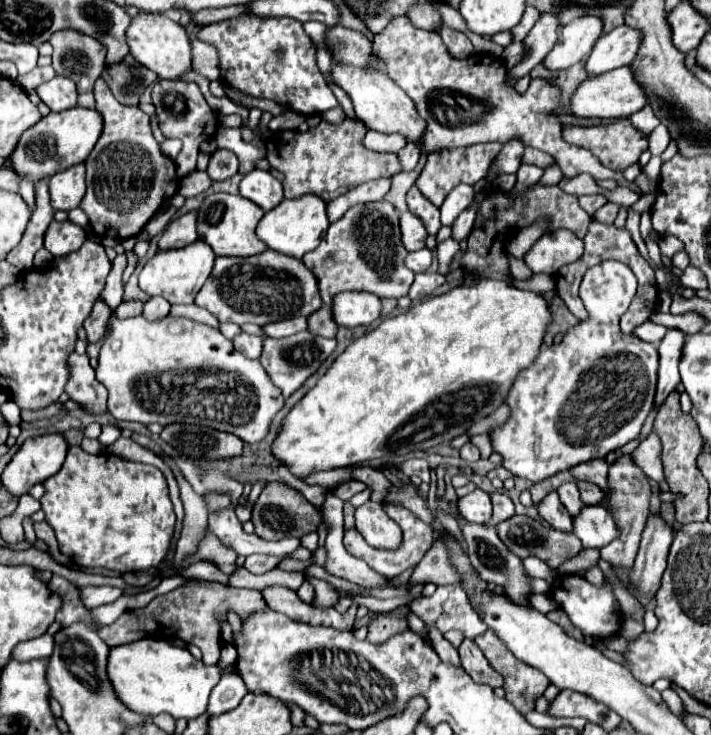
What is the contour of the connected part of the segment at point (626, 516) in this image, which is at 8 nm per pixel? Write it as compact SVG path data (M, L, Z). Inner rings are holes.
M628 455L620 457L612 467L610 467L610 475L608 475L608 483L610 483L610 493L606 495L606 509L614 515L616 525L620 529L620 537L616 541L612 541L610 545L606 545L600 555L604 561L608 561L612 567L618 569L630 569L634 565L634 557L640 545L640 535L642 529L646 525L646 517L648 513L648 497L650 497L650 485L648 485L648 477L642 473L640 467L636 467L632 463L632 459Z

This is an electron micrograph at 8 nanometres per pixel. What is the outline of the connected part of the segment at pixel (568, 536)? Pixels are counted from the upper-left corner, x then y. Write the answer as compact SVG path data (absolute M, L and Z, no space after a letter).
M514 515L514 517L510 517L510 521L504 521L502 525L498 525L498 535L500 535L502 543L520 559L526 559L528 555L536 555L542 561L546 561L552 569L558 569L564 561L576 557L582 551L582 543L578 541L578 537L574 533L558 533L556 529L540 525L538 521L534 521L526 515Z

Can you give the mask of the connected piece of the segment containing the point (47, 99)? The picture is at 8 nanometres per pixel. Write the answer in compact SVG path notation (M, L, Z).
M56 75L48 83L42 83L36 89L36 93L42 99L42 103L46 103L50 107L50 111L72 109L72 107L76 107L76 99L78 99L74 81L66 81L66 77L60 77L60 75Z

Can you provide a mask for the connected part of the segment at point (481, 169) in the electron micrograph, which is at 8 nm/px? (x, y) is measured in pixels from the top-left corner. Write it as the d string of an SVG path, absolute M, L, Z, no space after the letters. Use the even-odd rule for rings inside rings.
M480 143L480 145L470 145L470 147L458 147L458 149L448 149L446 153L432 153L428 157L428 163L422 171L422 175L416 181L416 187L422 191L426 199L430 199L436 207L442 205L446 195L460 183L466 185L476 185L480 179L486 177L490 163L502 149L502 143Z

